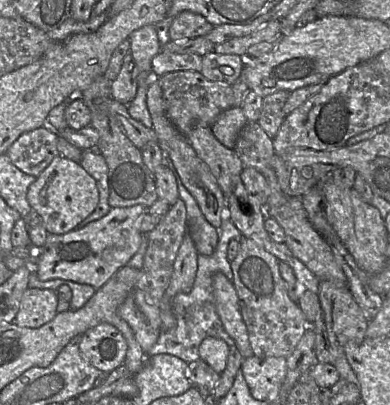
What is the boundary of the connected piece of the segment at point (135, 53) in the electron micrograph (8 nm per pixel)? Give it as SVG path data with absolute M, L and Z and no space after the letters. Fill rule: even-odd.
M146 25L133 31L130 36L130 53L141 75L152 72L152 60L161 51L155 25Z

